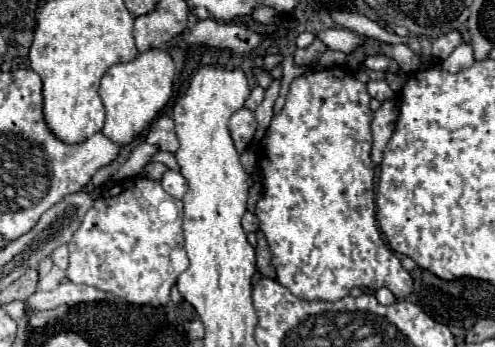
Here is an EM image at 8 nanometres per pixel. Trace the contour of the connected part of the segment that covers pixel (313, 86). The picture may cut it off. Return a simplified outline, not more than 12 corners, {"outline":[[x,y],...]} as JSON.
{"outline":[[290,83],[254,213],[304,301],[412,275],[376,225],[366,85]]}

